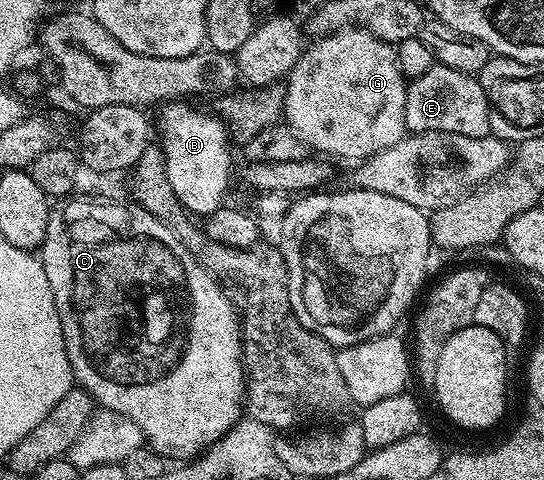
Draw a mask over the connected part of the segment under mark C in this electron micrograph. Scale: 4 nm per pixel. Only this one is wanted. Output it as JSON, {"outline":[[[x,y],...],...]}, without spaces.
{"outline":[[[80,195],[72,196],[70,199],[63,199],[58,202],[50,210],[48,215],[48,230],[45,231],[44,241],[41,246],[41,260],[43,266],[45,267],[45,275],[49,279],[49,287],[53,291],[55,296],[55,306],[57,307],[57,315],[61,319],[61,331],[63,332],[63,344],[61,346],[62,352],[65,351],[65,359],[71,365],[71,375],[72,378],[77,382],[78,388],[81,388],[90,393],[92,398],[102,408],[112,409],[118,413],[123,413],[129,419],[133,419],[133,423],[141,429],[141,435],[143,436],[144,442],[151,449],[160,455],[164,459],[170,459],[172,457],[175,463],[189,462],[194,458],[199,457],[200,454],[206,452],[211,445],[217,443],[235,424],[238,423],[240,418],[244,416],[245,413],[245,374],[243,371],[243,339],[241,336],[241,318],[231,300],[227,296],[226,289],[207,273],[202,267],[201,263],[197,263],[197,259],[193,259],[193,255],[185,247],[185,243],[181,243],[181,239],[177,239],[177,235],[173,235],[173,231],[165,223],[161,223],[153,215],[149,215],[149,211],[145,211],[141,206],[128,203],[128,205],[122,205],[119,201],[90,201],[87,197],[79,197]]]}

